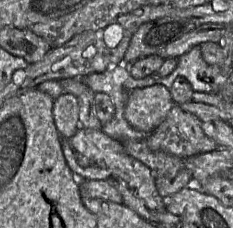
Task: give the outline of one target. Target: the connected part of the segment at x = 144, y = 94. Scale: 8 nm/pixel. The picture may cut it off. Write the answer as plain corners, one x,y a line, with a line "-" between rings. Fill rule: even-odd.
161,84
133,89
124,117
134,129
149,134
165,120
174,104
169,89

